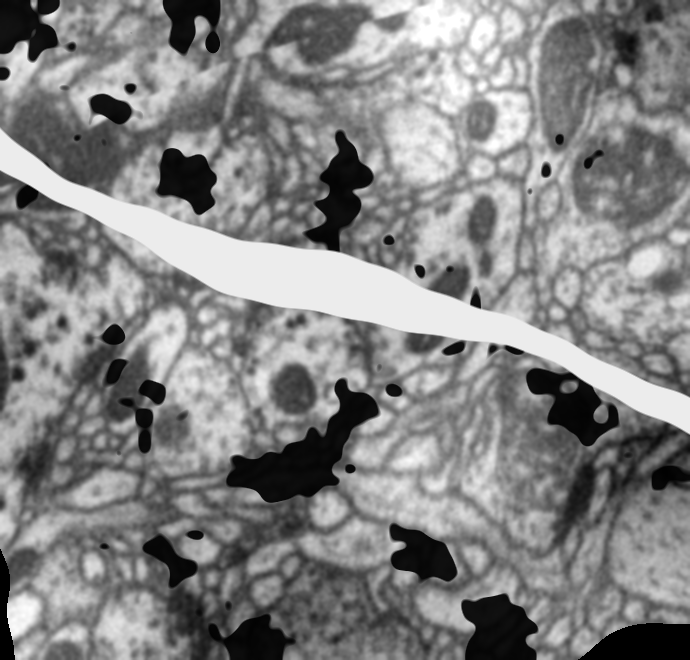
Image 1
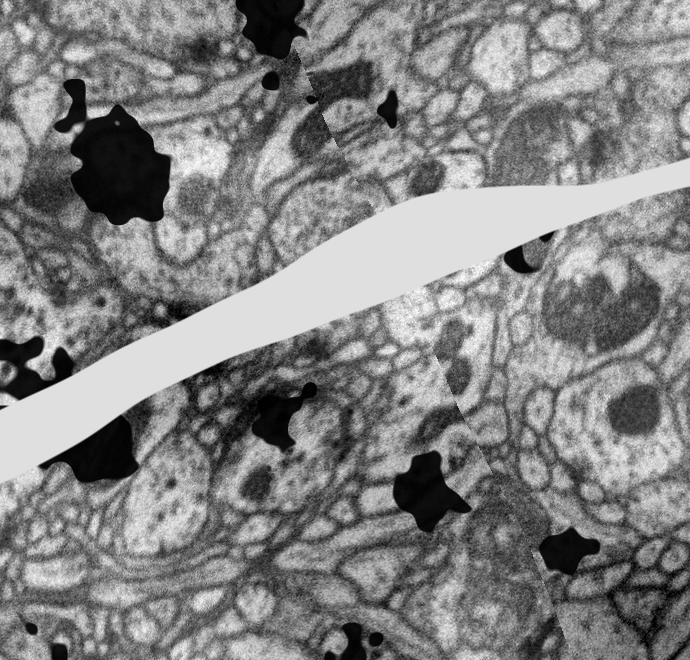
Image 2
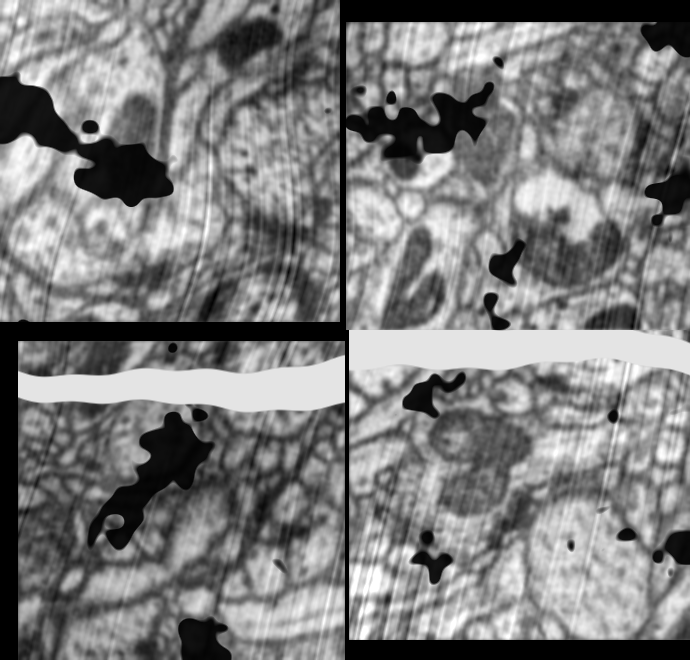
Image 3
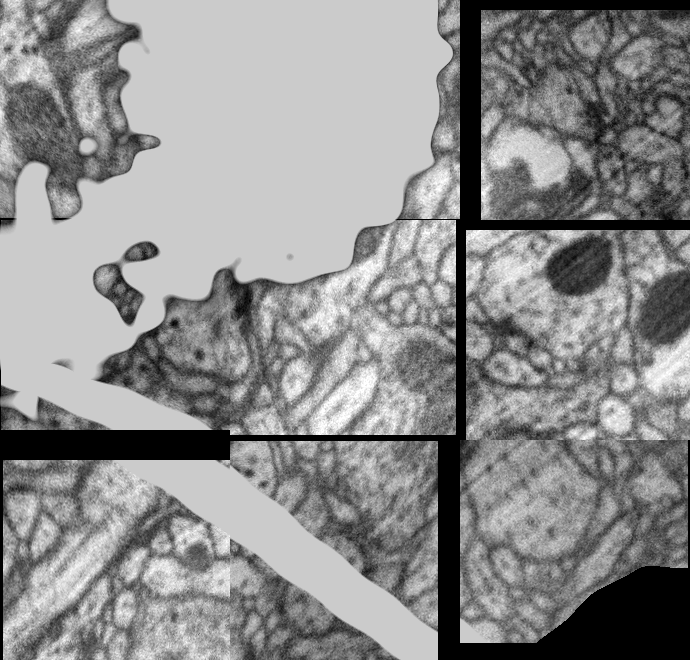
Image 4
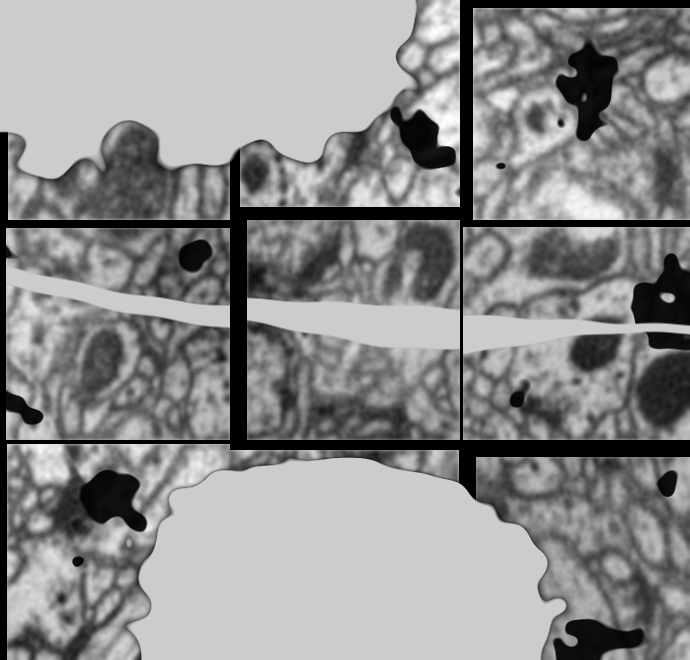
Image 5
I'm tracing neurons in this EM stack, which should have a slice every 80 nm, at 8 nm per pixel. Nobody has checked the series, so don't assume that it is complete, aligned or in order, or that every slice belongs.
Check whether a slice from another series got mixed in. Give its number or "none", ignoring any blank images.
none

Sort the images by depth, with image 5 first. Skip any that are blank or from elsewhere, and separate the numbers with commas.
5, 4, 3, 2, 1

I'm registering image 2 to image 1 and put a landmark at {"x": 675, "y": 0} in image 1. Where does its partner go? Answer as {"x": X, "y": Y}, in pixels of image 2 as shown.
{"x": 656, "y": 106}

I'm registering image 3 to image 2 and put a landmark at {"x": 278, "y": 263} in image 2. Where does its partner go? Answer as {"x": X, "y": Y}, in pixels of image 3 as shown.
{"x": 244, "y": 194}

